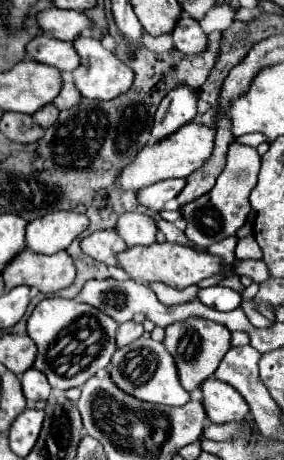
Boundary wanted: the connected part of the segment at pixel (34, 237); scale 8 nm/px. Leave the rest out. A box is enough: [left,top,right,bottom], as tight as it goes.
[25,212,87,254]

